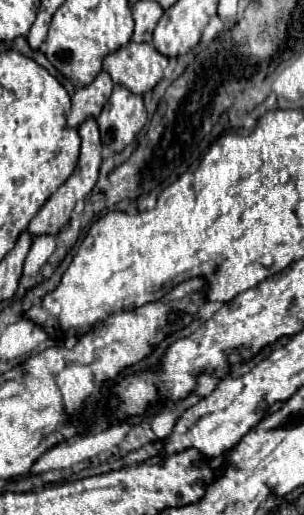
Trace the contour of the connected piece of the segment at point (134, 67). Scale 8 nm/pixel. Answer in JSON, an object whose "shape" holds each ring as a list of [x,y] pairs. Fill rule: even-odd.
{"shape":[[[131,40],[127,46],[107,54],[103,68],[115,84],[123,84],[135,94],[145,94],[163,78],[167,62],[169,58],[163,56],[153,44],[137,44]]]}

